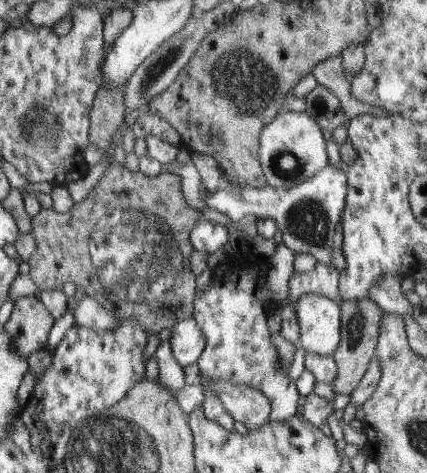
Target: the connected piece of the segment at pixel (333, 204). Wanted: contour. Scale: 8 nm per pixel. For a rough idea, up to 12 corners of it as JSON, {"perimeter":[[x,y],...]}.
{"perimeter":[[346,172],[300,186],[234,187],[205,202],[232,222],[274,219],[294,253],[332,266]]}

